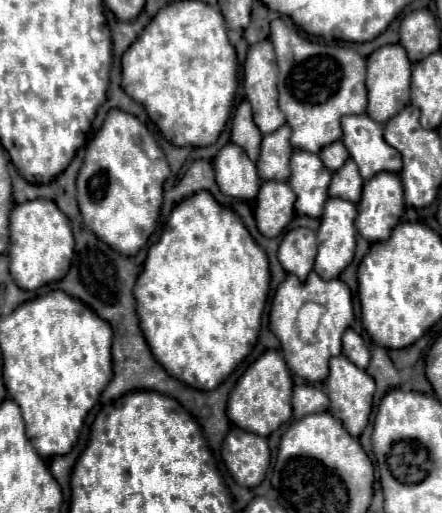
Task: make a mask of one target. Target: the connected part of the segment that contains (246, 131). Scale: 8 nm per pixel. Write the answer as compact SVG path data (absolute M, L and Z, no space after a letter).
M243 100L237 106L233 122L231 122L231 142L241 146L249 154L249 158L253 158L253 162L255 162L257 154L259 154L261 138L263 136L257 130L257 126L253 122L253 116L251 116L251 106L249 106L247 100Z

